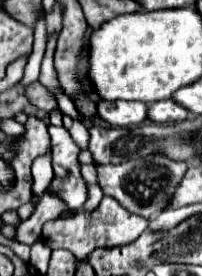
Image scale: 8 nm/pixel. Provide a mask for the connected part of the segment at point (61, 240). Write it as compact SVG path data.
M104 196L102 202L98 204L96 210L92 212L78 212L74 216L62 216L58 220L50 220L44 226L44 242L50 248L64 248L70 250L76 258L84 260L92 248L102 248L102 246L120 246L136 240L148 226L148 220L130 214L126 208L122 208L116 200L110 196Z

